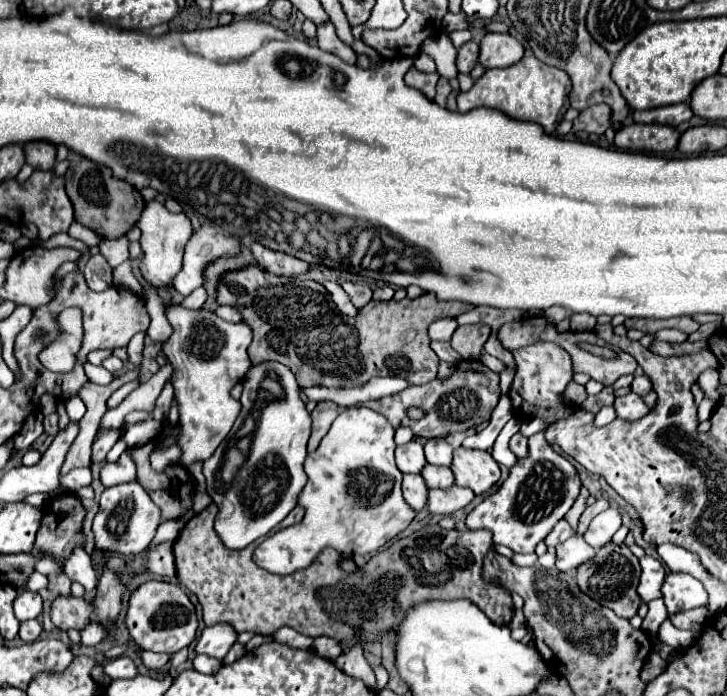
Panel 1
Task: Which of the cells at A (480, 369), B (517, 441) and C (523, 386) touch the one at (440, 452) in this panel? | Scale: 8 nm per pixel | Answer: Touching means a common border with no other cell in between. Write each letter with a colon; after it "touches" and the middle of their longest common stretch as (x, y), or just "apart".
A: touches (434, 437)
B: apart
C: apart

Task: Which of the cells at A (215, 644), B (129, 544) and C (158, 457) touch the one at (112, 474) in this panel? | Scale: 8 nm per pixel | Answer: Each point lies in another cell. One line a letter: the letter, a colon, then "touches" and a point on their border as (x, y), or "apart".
A: apart
B: touches (121, 483)
C: apart

